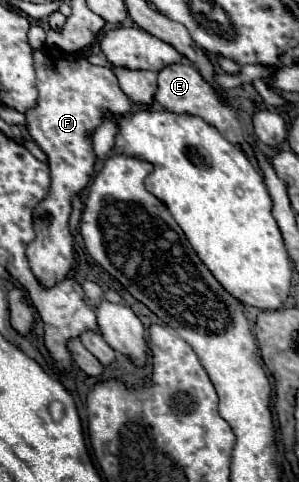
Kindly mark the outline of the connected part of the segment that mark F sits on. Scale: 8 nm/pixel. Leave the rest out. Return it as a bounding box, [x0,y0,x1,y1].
[27,47,133,289]

